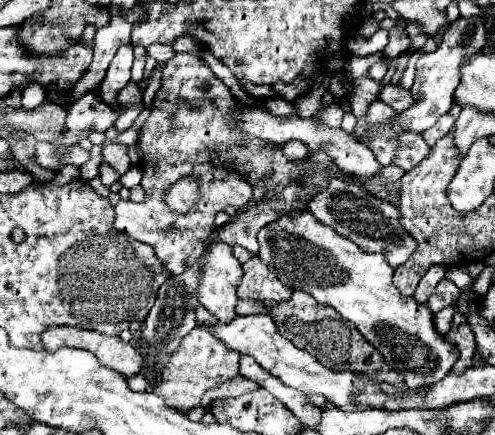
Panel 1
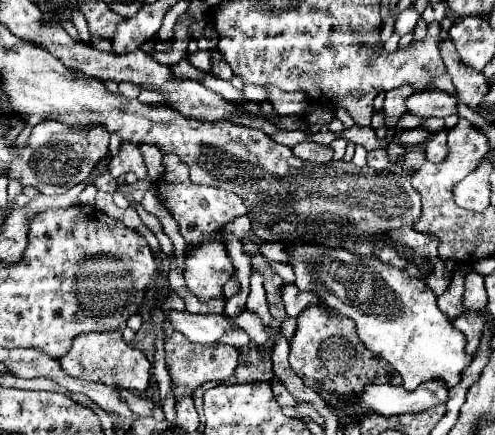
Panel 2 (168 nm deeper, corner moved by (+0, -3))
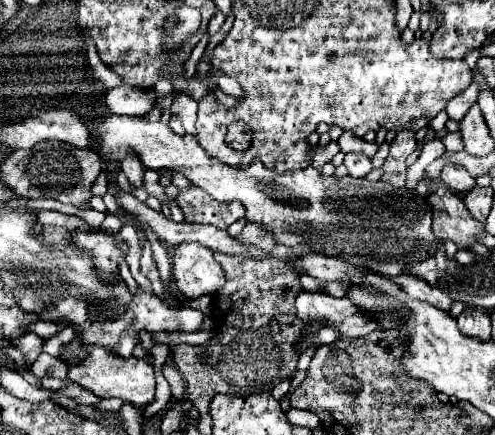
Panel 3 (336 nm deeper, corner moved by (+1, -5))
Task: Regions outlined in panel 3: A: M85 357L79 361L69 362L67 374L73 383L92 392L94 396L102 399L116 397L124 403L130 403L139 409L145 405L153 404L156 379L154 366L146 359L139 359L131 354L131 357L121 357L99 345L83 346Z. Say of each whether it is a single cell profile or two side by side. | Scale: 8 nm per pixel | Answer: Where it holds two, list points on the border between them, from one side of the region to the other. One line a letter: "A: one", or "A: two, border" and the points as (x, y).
A: one

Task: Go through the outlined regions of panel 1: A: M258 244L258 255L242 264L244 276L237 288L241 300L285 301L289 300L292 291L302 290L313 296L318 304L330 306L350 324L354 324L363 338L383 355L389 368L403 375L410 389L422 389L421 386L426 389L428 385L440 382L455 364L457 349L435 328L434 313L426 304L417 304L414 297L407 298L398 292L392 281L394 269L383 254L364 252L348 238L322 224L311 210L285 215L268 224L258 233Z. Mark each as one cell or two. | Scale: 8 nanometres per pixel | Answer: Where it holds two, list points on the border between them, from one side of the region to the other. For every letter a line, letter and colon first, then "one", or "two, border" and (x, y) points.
A: two, border (258, 255), (276, 277), (292, 290)

